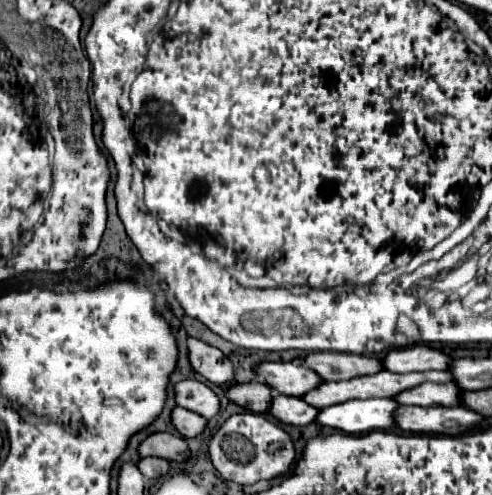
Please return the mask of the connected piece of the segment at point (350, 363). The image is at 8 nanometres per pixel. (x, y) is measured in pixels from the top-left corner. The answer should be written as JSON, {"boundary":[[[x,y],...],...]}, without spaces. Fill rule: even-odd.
{"boundary":[[[327,351],[309,353],[307,357],[303,357],[303,365],[319,373],[323,381],[353,379],[359,375],[373,375],[383,369],[377,357],[359,357],[351,353],[327,353]]]}

